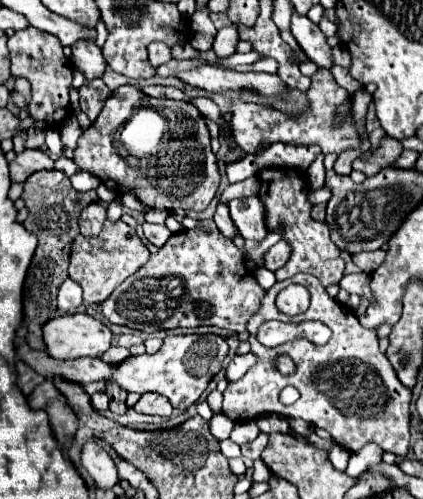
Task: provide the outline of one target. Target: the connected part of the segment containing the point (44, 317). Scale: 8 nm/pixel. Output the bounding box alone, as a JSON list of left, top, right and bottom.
[22,170,98,350]

